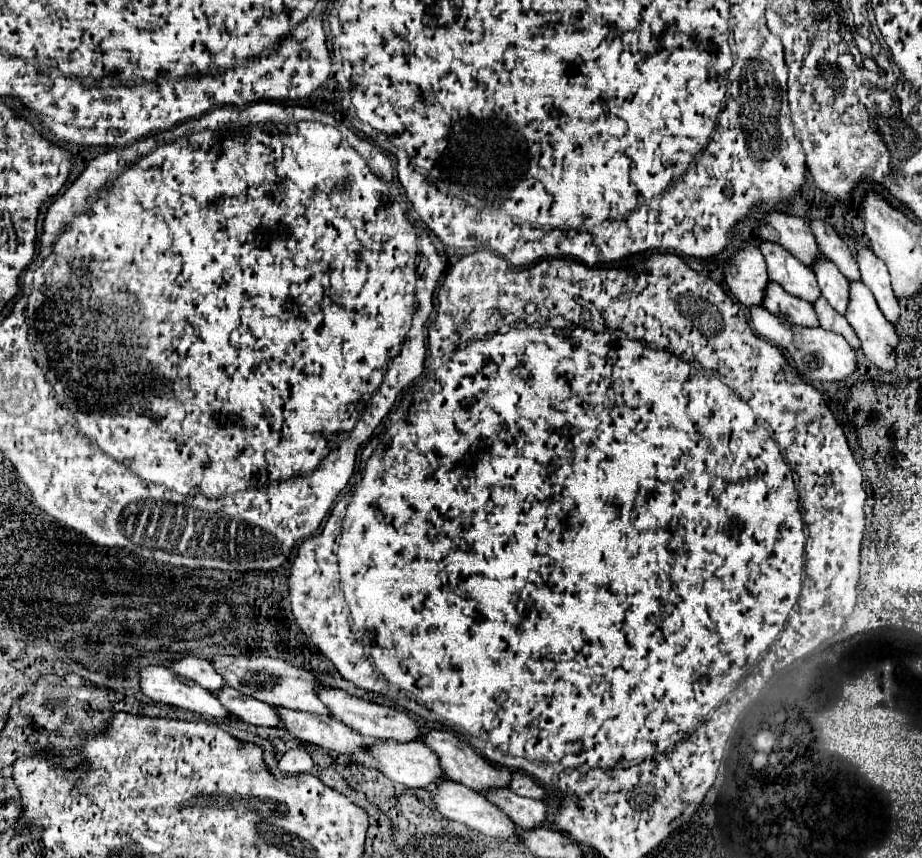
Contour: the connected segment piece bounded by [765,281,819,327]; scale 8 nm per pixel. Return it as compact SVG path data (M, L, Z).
M773 281L765 289L765 309L793 325L801 325L801 327L817 327L819 325L811 303L785 293L785 289L781 289L781 285L777 285Z

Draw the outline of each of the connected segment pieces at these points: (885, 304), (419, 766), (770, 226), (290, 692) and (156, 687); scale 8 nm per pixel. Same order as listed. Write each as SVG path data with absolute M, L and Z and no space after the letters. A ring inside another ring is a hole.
M861 249L857 255L857 265L861 271L863 283L871 289L881 313L885 315L887 321L897 325L899 321L899 303L893 295L891 281L889 281L889 271L885 263L881 263L871 249Z
M375 741L371 755L379 763L383 775L413 789L435 791L437 785L447 779L439 765L439 757L421 741L403 745L393 741Z
M771 211L761 221L761 239L773 241L785 247L791 255L795 255L803 265L813 269L817 259L821 257L821 249L811 233L811 227L805 219Z
M215 657L213 659L215 669L225 677L227 685L233 689L239 689L241 693L255 697L271 707L285 707L293 711L305 711L305 713L317 713L317 715L331 715L329 709L319 701L317 697L317 677L311 671L293 667L291 663L283 659L271 659L271 657Z
M145 667L141 671L141 689L155 701L201 713L205 717L231 717L211 691L167 667Z

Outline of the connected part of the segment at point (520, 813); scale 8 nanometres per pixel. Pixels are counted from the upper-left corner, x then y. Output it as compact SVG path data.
M497 789L485 795L499 809L503 809L511 817L511 821L515 821L515 825L519 825L525 831L543 827L547 823L547 805L543 801L519 797L509 789Z

